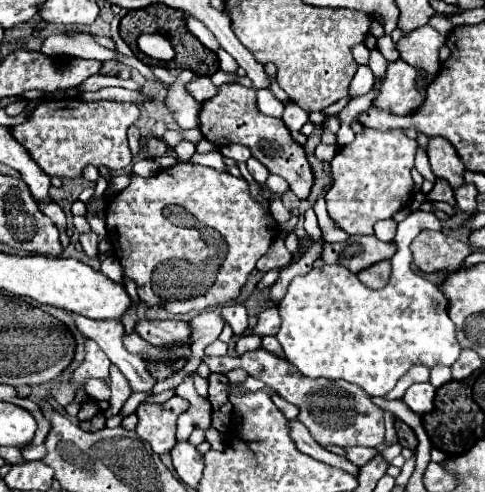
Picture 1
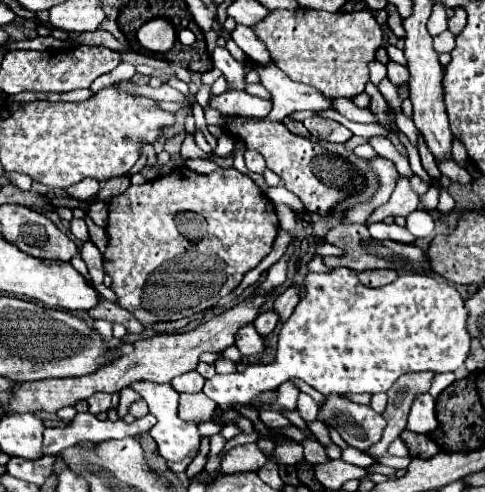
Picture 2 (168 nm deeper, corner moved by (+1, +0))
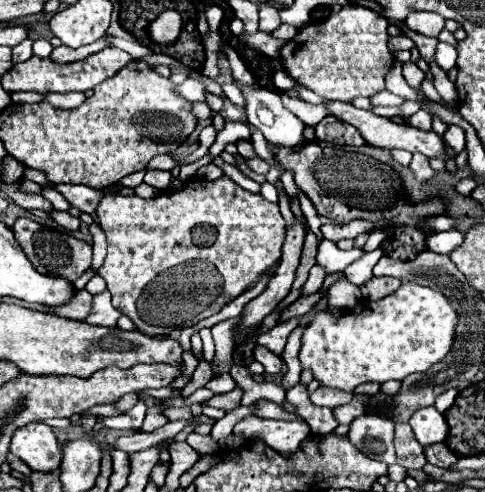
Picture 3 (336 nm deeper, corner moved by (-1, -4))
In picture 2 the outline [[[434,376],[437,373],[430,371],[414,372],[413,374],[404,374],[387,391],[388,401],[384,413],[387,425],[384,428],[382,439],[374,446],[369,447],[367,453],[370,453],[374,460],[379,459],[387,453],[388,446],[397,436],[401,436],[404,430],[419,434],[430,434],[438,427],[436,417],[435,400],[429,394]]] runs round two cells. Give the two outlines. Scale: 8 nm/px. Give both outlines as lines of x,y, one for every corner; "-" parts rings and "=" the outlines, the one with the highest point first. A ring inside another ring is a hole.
430,371
404,374
387,391
387,405
384,413
381,413
386,418
387,425
384,428
382,439
367,450
367,453
370,453
374,460
387,453
390,443
406,430
412,402
419,395
429,393
434,376
437,376
437,373
=
429,393
419,395
412,402
407,418
406,430
419,434
430,434
438,427
435,400

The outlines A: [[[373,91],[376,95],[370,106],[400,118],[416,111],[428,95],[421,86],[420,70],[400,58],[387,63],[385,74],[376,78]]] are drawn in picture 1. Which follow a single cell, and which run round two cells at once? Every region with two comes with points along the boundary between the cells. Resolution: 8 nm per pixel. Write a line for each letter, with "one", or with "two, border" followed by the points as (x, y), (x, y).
A: one

